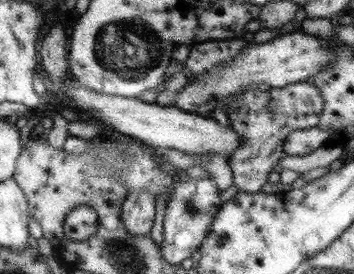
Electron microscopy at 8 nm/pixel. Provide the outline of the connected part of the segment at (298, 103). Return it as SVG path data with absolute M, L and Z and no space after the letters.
M309 81L271 88L266 92L258 89L247 90L241 97L231 101L225 111L231 128L237 135L241 135L241 147L235 148L228 162L233 172L233 184L238 191L250 194L261 192L269 173L274 171L273 168L279 160L286 156L283 149L285 137L297 129L315 129L323 108L321 92Z

